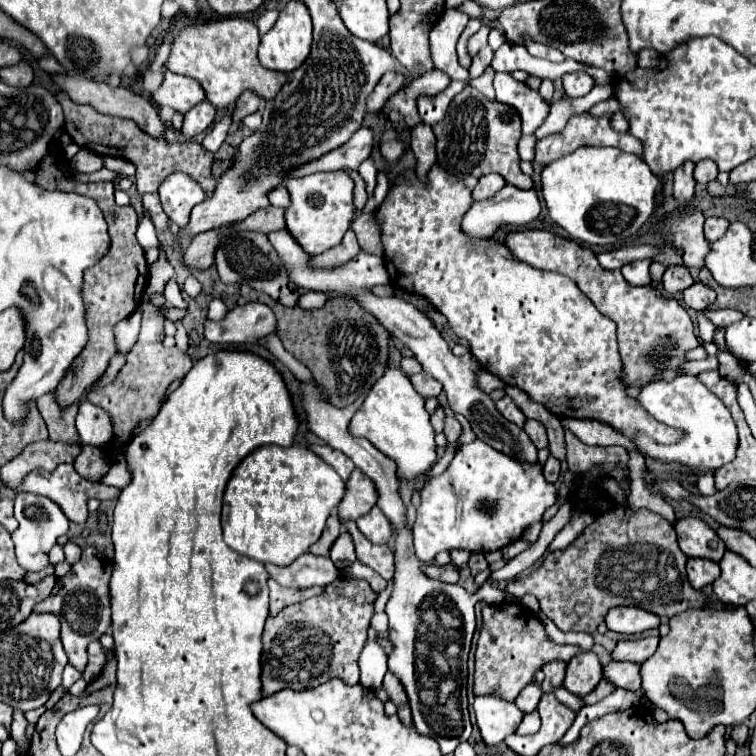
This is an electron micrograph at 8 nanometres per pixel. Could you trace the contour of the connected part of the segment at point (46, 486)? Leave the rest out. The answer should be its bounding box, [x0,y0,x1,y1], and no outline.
[13,467,119,523]

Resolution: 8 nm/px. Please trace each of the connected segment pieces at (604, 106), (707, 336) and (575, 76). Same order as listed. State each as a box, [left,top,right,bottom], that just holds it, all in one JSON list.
[[591,97,621,115],[699,313,715,343],[563,71,595,97]]

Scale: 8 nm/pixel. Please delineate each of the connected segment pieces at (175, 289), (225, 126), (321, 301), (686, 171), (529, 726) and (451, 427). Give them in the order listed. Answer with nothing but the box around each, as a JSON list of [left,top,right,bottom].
[[165,279,187,309],[203,113,233,153],[298,291,331,310],[673,161,695,201],[516,711,541,735],[443,417,461,443]]

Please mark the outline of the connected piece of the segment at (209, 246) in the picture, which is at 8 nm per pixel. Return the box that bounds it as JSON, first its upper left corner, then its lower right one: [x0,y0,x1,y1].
[183,231,219,271]

